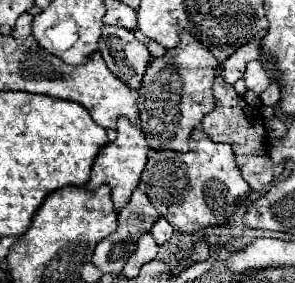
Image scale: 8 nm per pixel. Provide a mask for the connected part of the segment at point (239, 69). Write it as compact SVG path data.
M266 31L258 32L254 40L246 42L244 46L240 46L232 56L226 58L224 62L224 68L220 70L220 76L224 78L224 82L228 84L234 84L236 80L240 80L244 76L244 68L250 60L256 60L258 58L258 52L260 52L261 39L266 35Z

